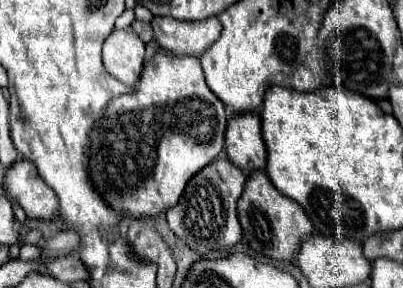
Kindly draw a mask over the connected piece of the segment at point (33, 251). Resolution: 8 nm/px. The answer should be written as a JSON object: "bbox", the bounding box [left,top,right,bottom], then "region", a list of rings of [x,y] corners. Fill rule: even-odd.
{"bbox":[19,245,43,261],"region":[[[23,245],[19,257],[21,257],[23,261],[37,261],[37,259],[41,257],[41,251],[43,251],[43,249],[41,249],[39,245]]]}

